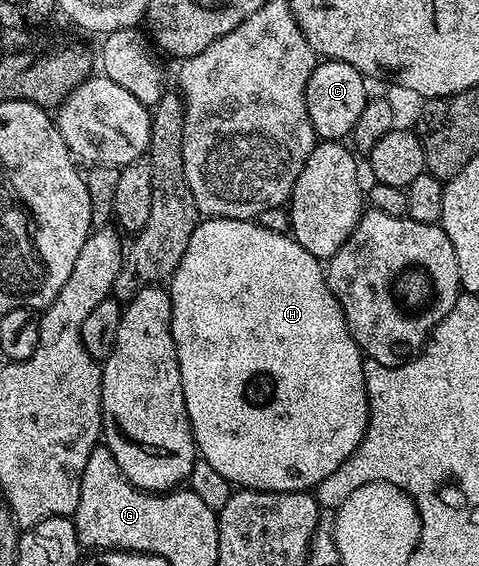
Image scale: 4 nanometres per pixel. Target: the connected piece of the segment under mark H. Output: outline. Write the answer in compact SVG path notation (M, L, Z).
M209 217L201 220L200 224L196 226L194 235L190 235L190 243L186 243L186 255L182 255L182 263L178 263L178 267L172 276L170 292L172 295L172 334L174 335L174 347L178 355L178 367L182 375L182 395L186 399L186 411L190 419L190 427L196 440L199 456L206 463L210 463L210 467L214 467L214 471L218 471L218 475L222 475L229 485L241 489L257 489L258 491L270 491L271 493L302 493L315 490L317 485L324 482L330 475L334 475L334 471L338 471L338 467L342 467L342 463L346 463L351 459L352 453L358 447L358 443L362 443L364 432L368 426L368 392L366 391L366 379L364 378L366 358L360 352L360 348L356 346L356 341L352 338L352 333L348 329L348 321L340 309L340 304L336 302L332 288L328 285L326 269L321 258L310 255L310 251L306 251L306 247L298 244L288 233L266 231L266 227L262 227L255 220L239 221L229 217Z

